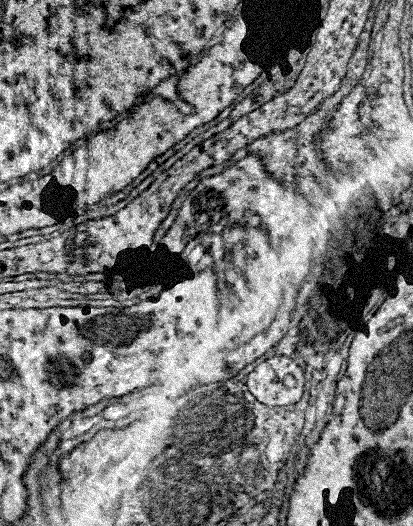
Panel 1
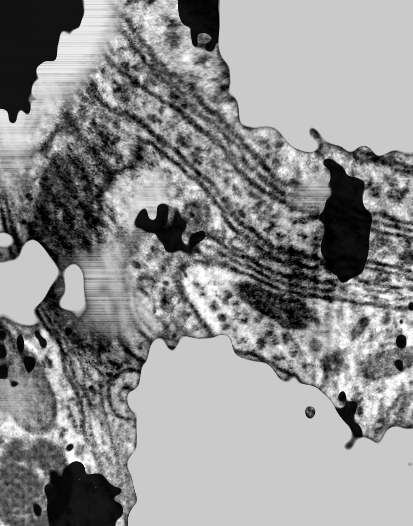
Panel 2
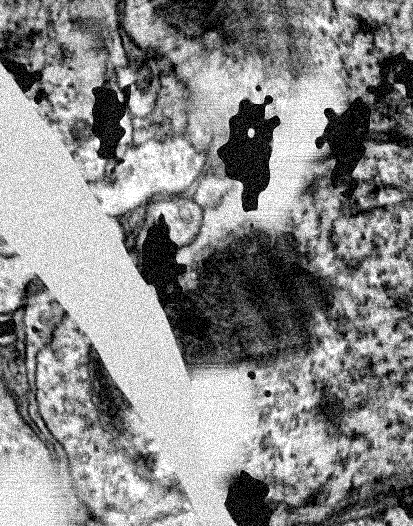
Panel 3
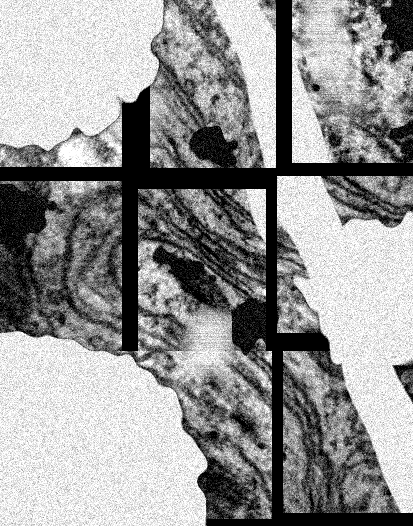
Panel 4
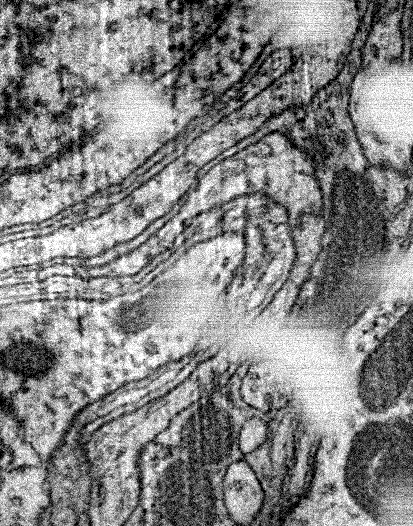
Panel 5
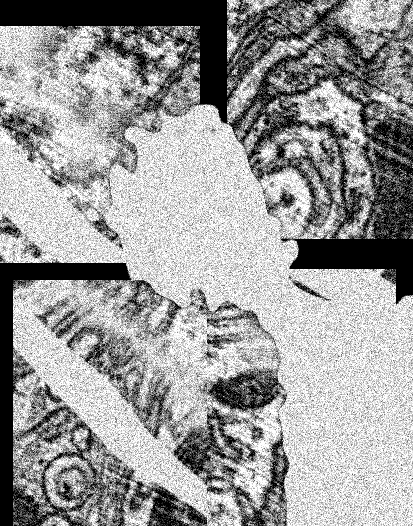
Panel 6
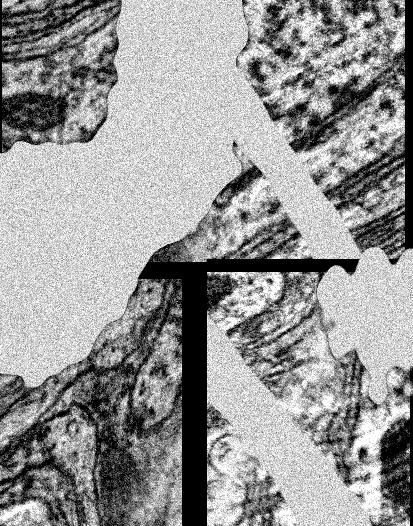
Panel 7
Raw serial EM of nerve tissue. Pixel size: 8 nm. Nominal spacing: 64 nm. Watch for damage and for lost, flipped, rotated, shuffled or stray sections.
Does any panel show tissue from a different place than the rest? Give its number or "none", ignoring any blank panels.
3

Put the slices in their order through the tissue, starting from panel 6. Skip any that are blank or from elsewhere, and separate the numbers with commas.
6, 4, 7, 5, 2, 1

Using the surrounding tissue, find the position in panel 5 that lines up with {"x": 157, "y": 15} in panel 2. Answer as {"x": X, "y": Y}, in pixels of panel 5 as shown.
{"x": 254, "y": 23}

